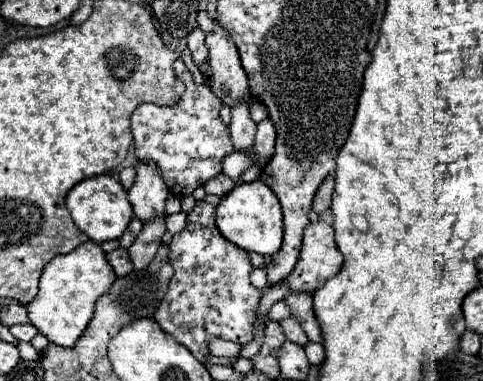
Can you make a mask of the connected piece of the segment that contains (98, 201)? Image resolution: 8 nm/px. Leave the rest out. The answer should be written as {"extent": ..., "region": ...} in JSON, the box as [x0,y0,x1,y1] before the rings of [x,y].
{"extent":[66,175,134,243],"region":[[[110,175],[90,177],[74,185],[66,197],[66,207],[80,231],[84,231],[94,243],[118,239],[130,225],[134,213],[126,197],[126,189]]]}

